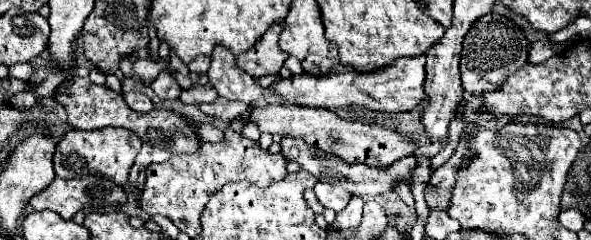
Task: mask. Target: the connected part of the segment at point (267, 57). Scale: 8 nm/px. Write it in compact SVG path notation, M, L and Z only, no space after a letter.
M273 23L263 33L263 37L255 43L255 47L251 47L247 53L237 57L237 63L245 73L249 73L251 77L263 77L269 73L279 73L285 59L289 57L277 45L279 35L281 35L281 27L283 27L281 23Z

